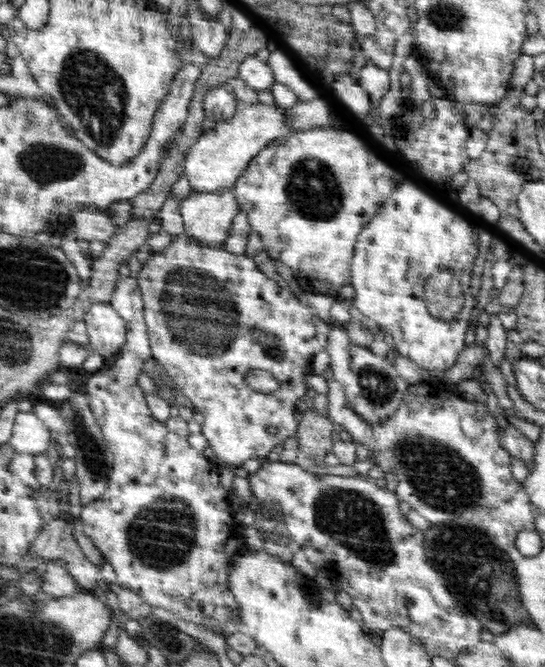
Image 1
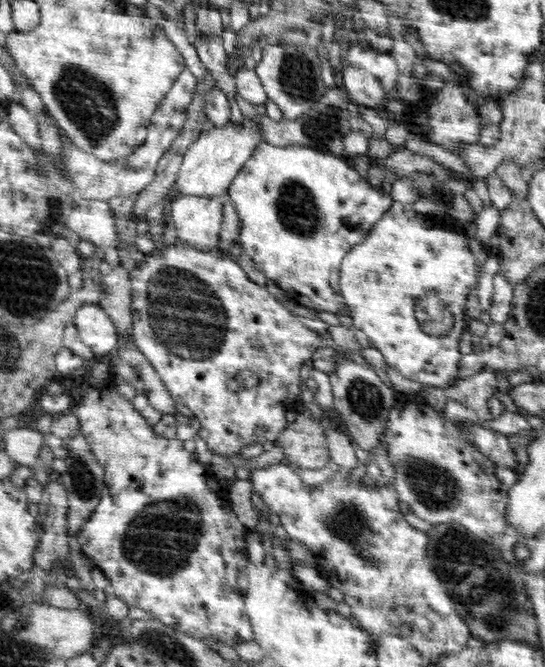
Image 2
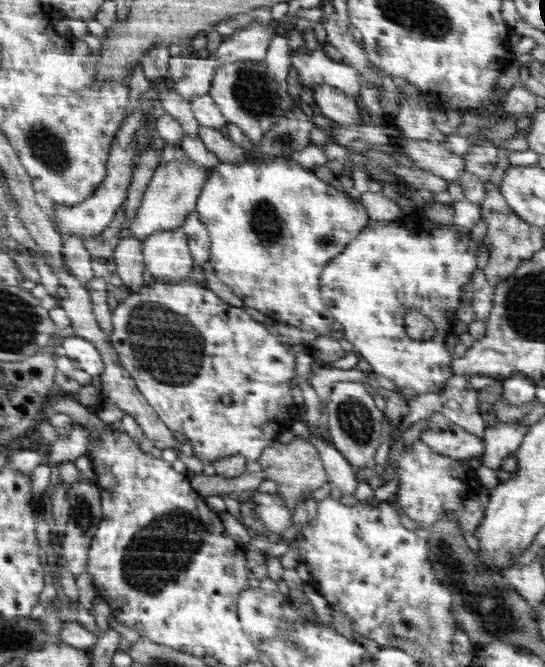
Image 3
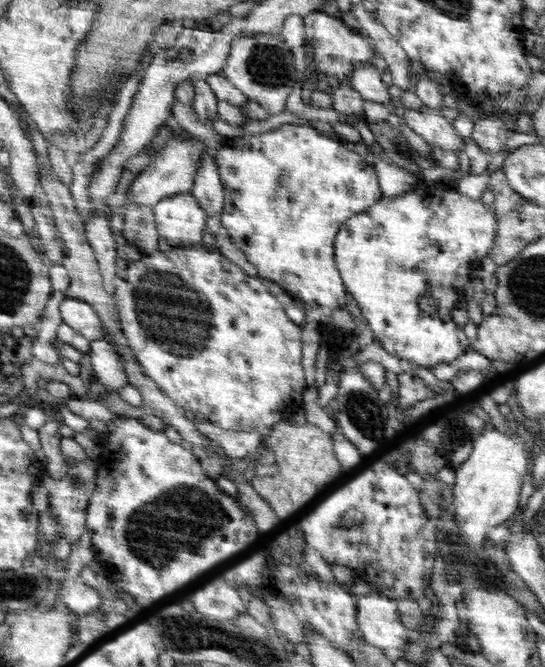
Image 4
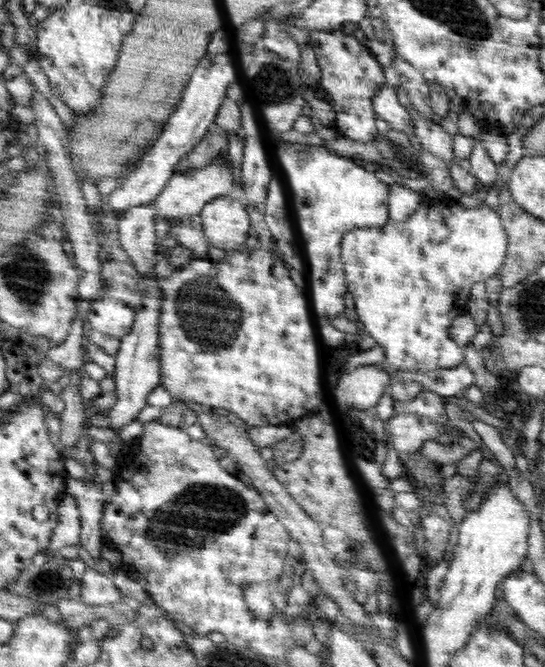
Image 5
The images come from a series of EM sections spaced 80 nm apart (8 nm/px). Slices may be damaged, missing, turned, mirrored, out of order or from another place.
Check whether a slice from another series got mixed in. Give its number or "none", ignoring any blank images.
none

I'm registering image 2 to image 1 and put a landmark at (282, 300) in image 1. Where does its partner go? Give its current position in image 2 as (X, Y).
(269, 308)

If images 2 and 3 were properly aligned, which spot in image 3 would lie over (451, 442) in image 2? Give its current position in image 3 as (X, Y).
(436, 450)

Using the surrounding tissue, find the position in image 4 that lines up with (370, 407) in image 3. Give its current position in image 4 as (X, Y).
(377, 391)

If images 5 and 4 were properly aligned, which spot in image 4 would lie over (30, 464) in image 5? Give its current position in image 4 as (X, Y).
(12, 465)

